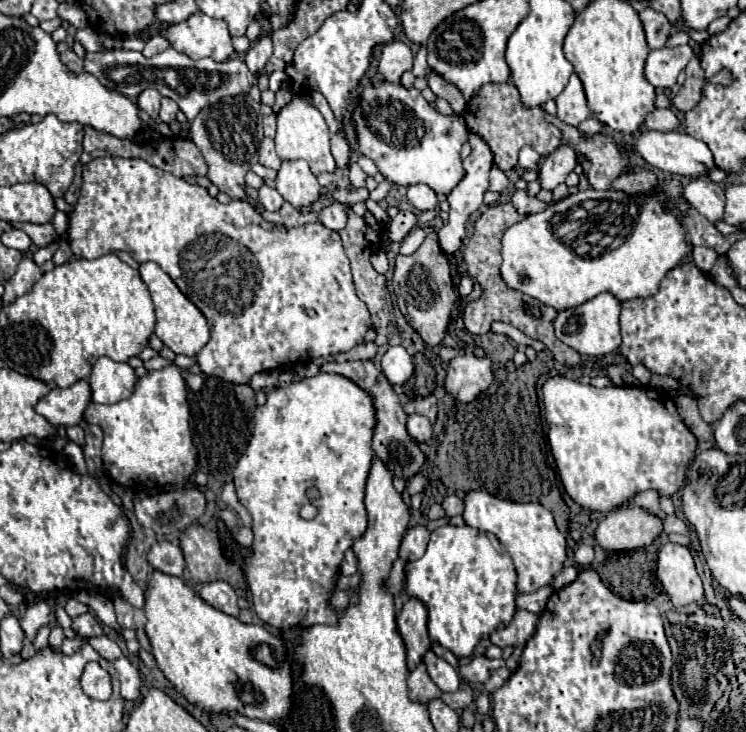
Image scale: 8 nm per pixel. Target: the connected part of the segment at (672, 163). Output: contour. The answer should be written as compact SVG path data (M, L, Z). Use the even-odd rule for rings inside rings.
M646 130L646 132L642 132L642 134L636 136L634 150L650 166L656 166L656 168L660 168L664 172L678 174L678 176L684 176L684 178L698 178L698 176L704 176L704 174L708 174L710 170L716 168L714 156L712 156L708 144L704 144L702 140L696 140L694 136L688 136L682 130L676 130L676 132L654 132L654 130Z

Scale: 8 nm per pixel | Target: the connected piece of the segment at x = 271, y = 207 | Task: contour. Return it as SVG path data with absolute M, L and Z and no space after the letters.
M266 184L258 190L258 198L260 198L262 206L264 206L268 212L276 212L276 210L280 210L280 206L284 204L284 198L276 192L276 188L270 188L270 186L266 186Z

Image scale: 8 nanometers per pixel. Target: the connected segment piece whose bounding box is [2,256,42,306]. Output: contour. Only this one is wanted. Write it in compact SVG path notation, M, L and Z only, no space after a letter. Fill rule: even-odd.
M24 256L22 262L18 264L16 274L6 282L6 292L4 292L4 296L2 296L2 304L8 306L8 304L12 304L18 296L24 296L26 292L30 292L32 286L34 286L34 282L40 280L40 276L42 276L40 268L32 262L30 256Z

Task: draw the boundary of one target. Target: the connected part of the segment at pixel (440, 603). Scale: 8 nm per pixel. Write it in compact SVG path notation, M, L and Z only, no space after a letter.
M442 526L432 532L426 554L406 566L406 586L410 596L418 596L430 608L430 640L440 642L456 658L470 658L476 644L492 632L510 624L516 612L516 568L504 546L491 533L472 526Z

